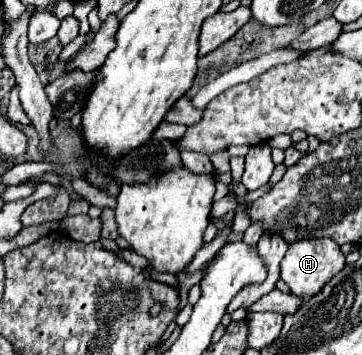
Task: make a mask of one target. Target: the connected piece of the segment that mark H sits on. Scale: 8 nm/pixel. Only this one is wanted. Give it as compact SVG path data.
M314 238L314 240L300 240L298 244L290 244L286 256L282 258L282 274L280 278L288 284L290 292L296 296L310 298L322 290L322 286L338 274L346 266L344 254L340 252L340 246L334 244L330 238Z

